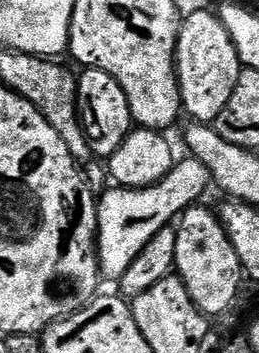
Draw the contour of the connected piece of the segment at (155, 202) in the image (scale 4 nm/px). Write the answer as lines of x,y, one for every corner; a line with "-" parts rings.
186,156
183,161
175,161
174,166
164,175
162,181
149,185
143,189
127,189
125,187
110,187
97,198
98,202
98,240
96,248
98,251
98,267
103,278
114,277
120,279
128,267
148,247
148,239
156,235
164,226
171,224
179,215
192,205
199,204
203,200
206,188
211,188
212,178
208,167
200,163
200,159

